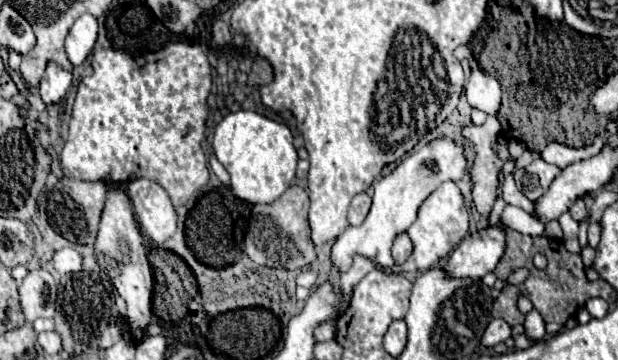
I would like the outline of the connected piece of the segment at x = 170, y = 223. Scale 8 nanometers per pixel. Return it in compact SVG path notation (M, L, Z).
M138 178L128 184L128 194L140 228L144 224L144 234L156 244L164 244L176 232L176 210L166 190L156 182Z

